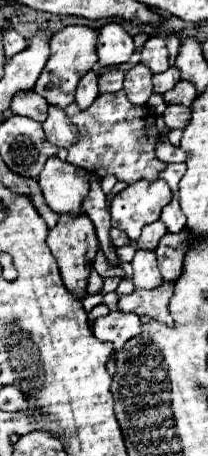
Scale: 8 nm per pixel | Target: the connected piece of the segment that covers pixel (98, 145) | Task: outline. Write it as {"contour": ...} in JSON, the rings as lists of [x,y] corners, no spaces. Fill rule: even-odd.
{"contour":[[[123,90],[113,94],[99,94],[95,102],[85,110],[73,102],[65,108],[65,114],[79,130],[79,138],[69,148],[67,156],[71,164],[85,168],[99,178],[113,174],[125,184],[133,184],[139,178],[157,180],[157,176],[167,168],[167,164],[155,156],[155,146],[159,140],[155,116],[147,106],[131,104]]]}

